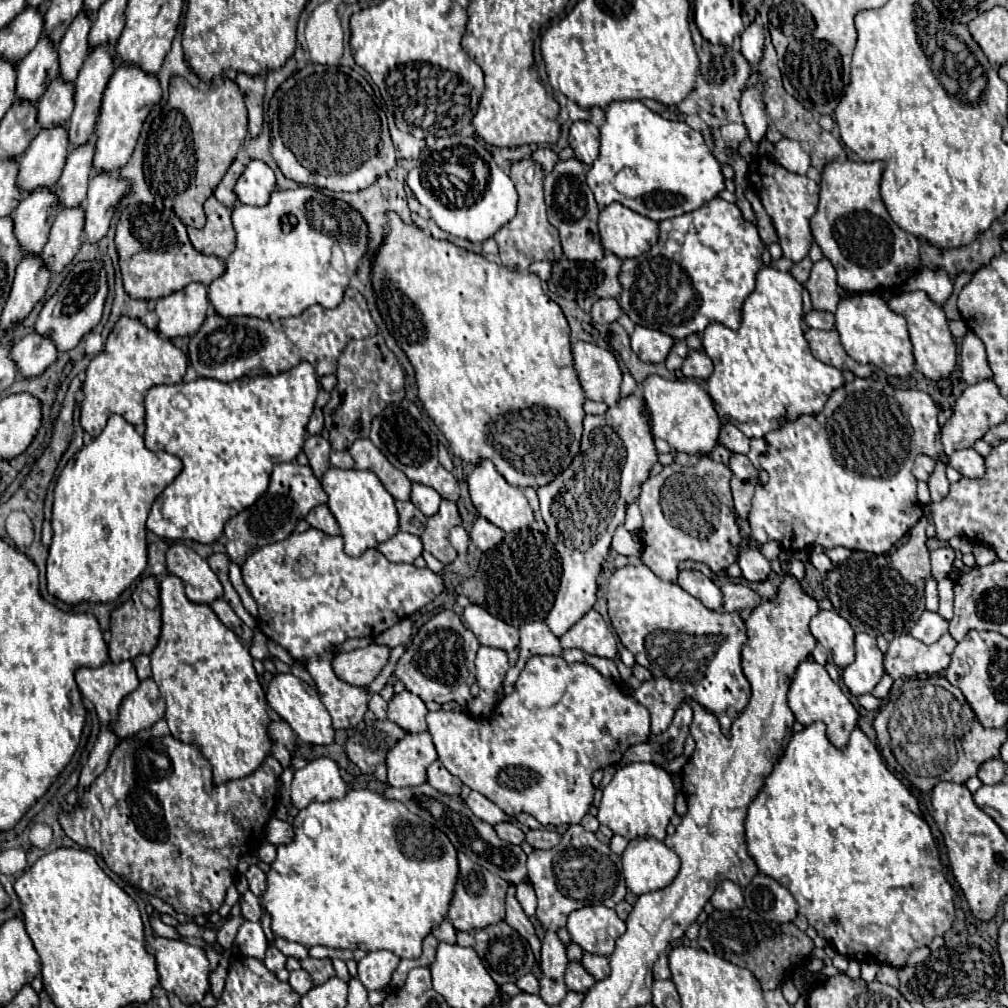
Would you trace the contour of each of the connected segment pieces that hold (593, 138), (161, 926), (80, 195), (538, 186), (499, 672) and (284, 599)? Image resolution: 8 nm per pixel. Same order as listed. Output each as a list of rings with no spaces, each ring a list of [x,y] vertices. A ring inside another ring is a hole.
[[[574,121],[570,129],[570,147],[576,153],[576,159],[580,159],[586,165],[592,165],[594,159],[600,153],[600,131],[590,121]]]
[[[150,917],[150,923],[152,923],[152,929],[156,931],[156,935],[168,937],[168,939],[182,939],[180,933],[176,931],[176,927],[170,927],[170,925],[162,923],[158,917]]]
[[[94,141],[74,145],[70,149],[62,177],[54,185],[54,191],[58,191],[58,199],[64,207],[76,207],[84,201],[88,191],[88,179],[94,167],[92,159],[94,159]]]
[[[532,157],[512,163],[510,179],[514,181],[518,191],[518,213],[506,227],[502,227],[494,235],[500,247],[502,265],[506,265],[508,269],[526,271],[532,261],[558,261],[562,255],[562,247],[560,247],[556,227],[552,227],[546,217],[546,205],[544,205],[544,193],[542,193],[542,181],[544,181],[542,165],[536,163]]]
[[[480,647],[476,655],[476,681],[482,691],[496,693],[504,681],[508,665],[508,655],[502,649]]]
[[[312,527],[304,533],[292,533],[284,541],[258,549],[252,557],[244,561],[242,579],[258,605],[258,619],[256,619],[258,627],[268,639],[284,647],[292,655],[292,659],[300,661],[304,669],[310,673],[322,703],[332,715],[334,729],[356,727],[364,719],[364,713],[368,711],[368,701],[372,697],[372,693],[366,687],[350,685],[334,673],[332,669],[332,659],[336,655],[334,647],[350,637],[380,635],[394,623],[426,607],[446,587],[442,573],[434,573],[428,567],[418,569],[412,563],[392,563],[378,549],[368,549],[360,557],[348,557],[344,553],[340,535],[332,537]]]

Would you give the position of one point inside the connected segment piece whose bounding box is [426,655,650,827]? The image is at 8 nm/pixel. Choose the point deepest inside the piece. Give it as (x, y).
(536, 753)

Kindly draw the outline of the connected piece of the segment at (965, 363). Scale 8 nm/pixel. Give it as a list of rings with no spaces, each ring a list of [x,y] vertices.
[[[972,331],[966,333],[962,343],[962,377],[968,385],[992,379],[992,371],[984,353],[984,343]]]

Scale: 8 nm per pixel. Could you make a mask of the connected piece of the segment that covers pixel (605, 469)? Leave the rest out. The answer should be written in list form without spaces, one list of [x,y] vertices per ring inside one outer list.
[[[632,393],[630,397],[620,399],[604,415],[586,415],[580,453],[574,457],[572,465],[562,475],[558,475],[554,483],[536,489],[540,497],[540,511],[548,525],[548,537],[552,539],[562,559],[560,589],[556,593],[554,607],[546,617],[546,625],[556,637],[562,637],[596,603],[596,577],[600,575],[602,563],[606,561],[614,529],[624,523],[626,507],[638,499],[640,487],[648,479],[648,473],[656,463],[656,455],[658,453],[654,447],[646,403],[640,395]]]

